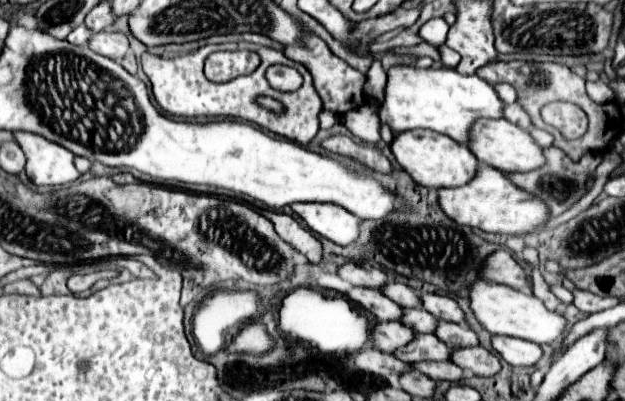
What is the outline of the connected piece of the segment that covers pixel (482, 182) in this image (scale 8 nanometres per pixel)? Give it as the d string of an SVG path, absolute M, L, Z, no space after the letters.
M488 165L478 167L472 183L454 189L446 189L446 187L438 189L438 203L442 211L446 211L446 215L454 219L458 225L478 227L490 233L510 233L510 235L536 233L540 231L540 225L548 217L548 209L538 197L516 187L506 179L502 171Z

